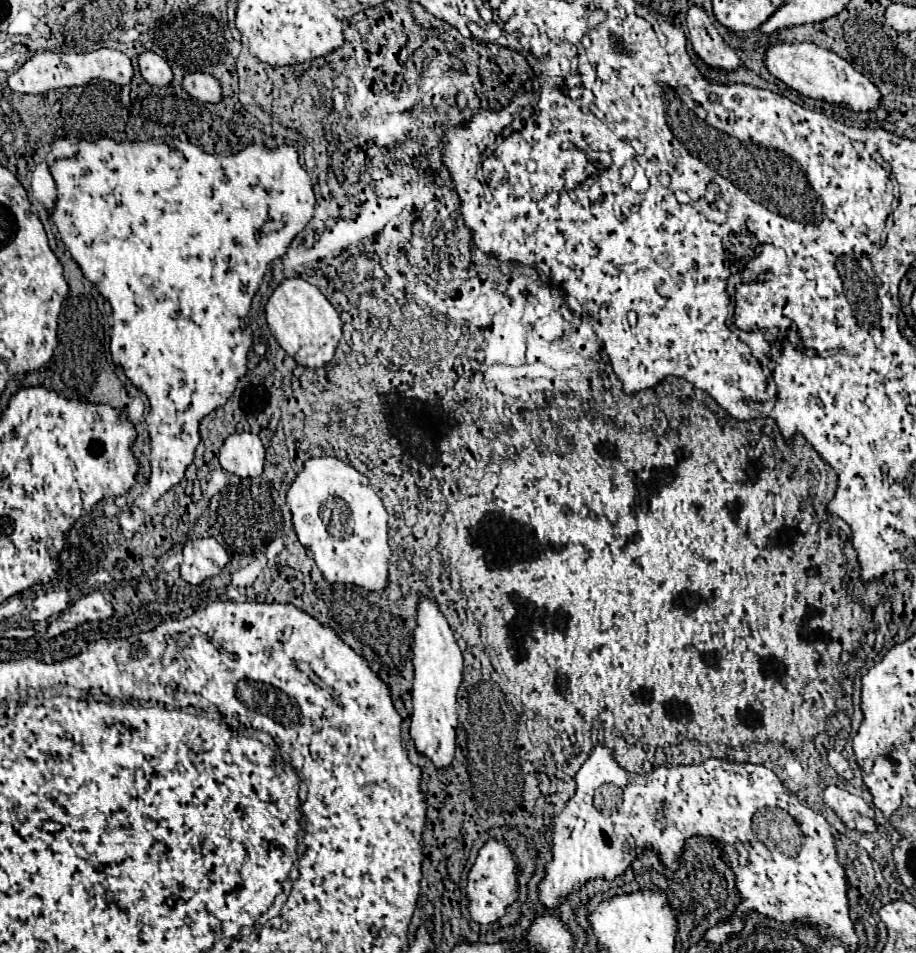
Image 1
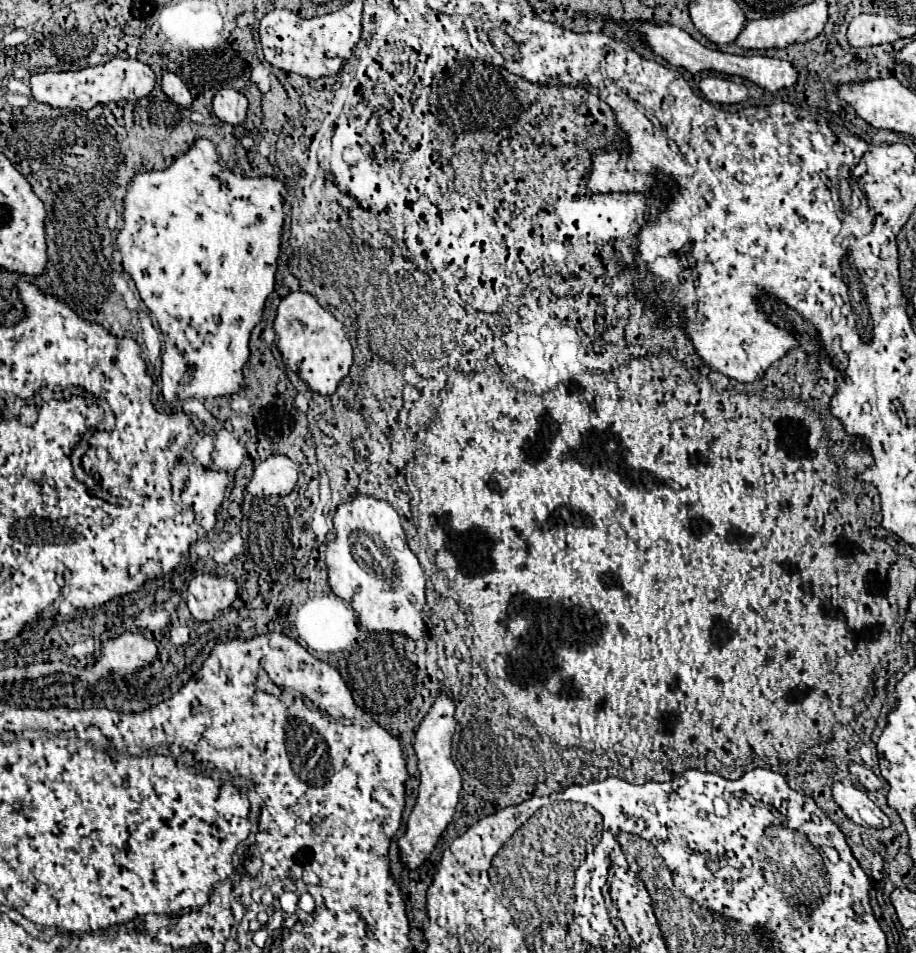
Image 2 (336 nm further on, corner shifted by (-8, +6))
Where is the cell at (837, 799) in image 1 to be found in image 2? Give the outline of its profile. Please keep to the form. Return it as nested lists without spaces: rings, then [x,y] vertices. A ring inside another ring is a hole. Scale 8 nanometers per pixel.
[[[836,783],[832,787],[834,801],[838,807],[858,825],[872,827],[872,829],[884,829],[890,827],[890,819],[876,807],[876,803],[858,787],[850,783]]]

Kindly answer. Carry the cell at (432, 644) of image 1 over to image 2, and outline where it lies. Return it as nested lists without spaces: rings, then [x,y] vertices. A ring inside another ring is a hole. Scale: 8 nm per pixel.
[[[440,691],[438,699],[434,701],[432,709],[424,717],[416,739],[414,739],[414,751],[418,757],[418,771],[420,771],[420,793],[416,799],[416,805],[410,813],[406,833],[398,839],[398,849],[400,849],[400,861],[408,869],[420,869],[428,855],[432,853],[438,837],[450,823],[456,803],[458,803],[458,793],[462,791],[462,779],[460,771],[456,769],[450,747],[452,747],[452,735],[454,735],[454,701],[448,697],[448,691]]]

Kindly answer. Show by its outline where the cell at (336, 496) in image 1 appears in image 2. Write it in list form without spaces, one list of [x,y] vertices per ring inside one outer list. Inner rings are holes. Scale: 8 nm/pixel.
[[[356,495],[348,499],[346,503],[338,505],[338,509],[332,513],[336,539],[328,543],[326,547],[326,563],[328,563],[328,581],[332,591],[348,601],[352,609],[358,613],[360,629],[368,633],[398,633],[412,641],[420,639],[424,635],[424,621],[422,621],[422,609],[426,605],[424,589],[426,579],[422,575],[422,567],[416,559],[416,555],[410,551],[406,543],[406,533],[400,525],[398,513],[386,503],[376,501],[368,495]]]

